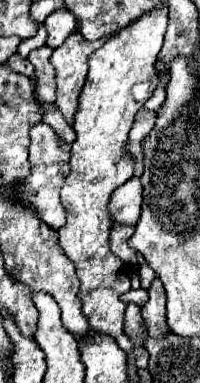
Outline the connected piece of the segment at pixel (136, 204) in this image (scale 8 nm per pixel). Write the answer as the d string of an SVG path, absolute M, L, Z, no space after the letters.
M130 178L126 184L114 190L108 202L108 212L114 224L134 226L141 214L142 186L140 178Z

